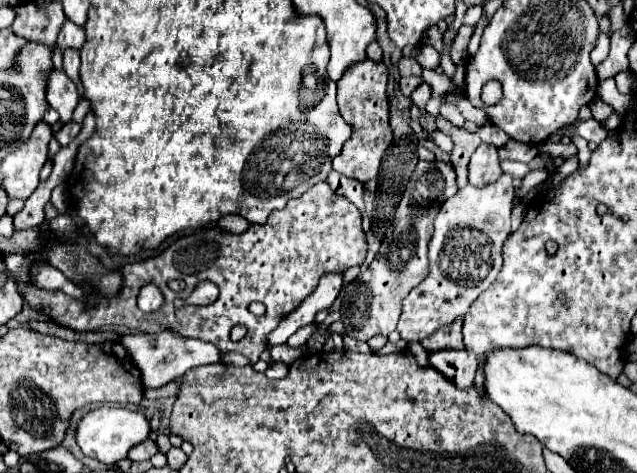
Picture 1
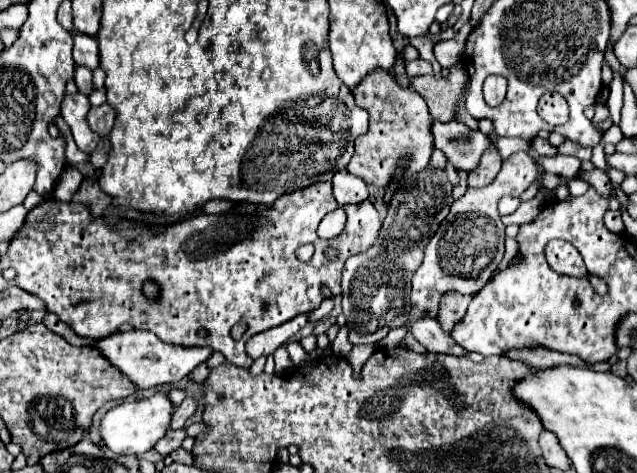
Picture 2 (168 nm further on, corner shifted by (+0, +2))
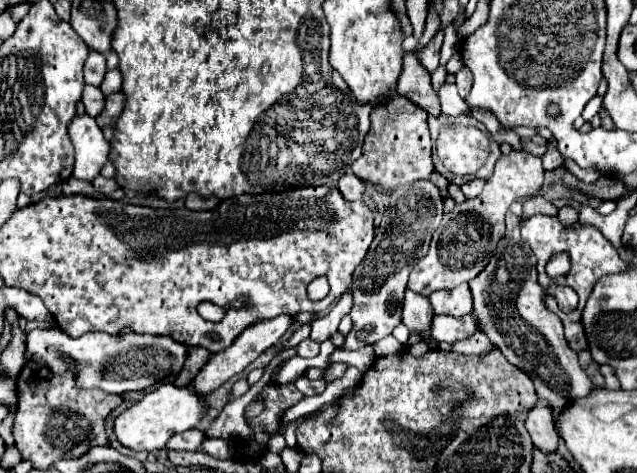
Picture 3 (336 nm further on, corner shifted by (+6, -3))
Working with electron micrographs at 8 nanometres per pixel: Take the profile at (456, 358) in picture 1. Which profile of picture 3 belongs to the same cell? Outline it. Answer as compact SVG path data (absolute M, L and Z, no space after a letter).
M406 290L404 306L402 306L402 322L412 332L420 332L424 336L424 342L430 344L430 348L438 348L438 342L434 342L428 334L428 324L430 324L432 316L434 316L434 312L432 312L428 298L422 294L416 294L412 290Z

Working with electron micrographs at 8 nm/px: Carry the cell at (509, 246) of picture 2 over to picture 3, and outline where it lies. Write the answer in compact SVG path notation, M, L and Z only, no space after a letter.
M462 284L452 290L438 290L438 292L430 294L430 304L436 314L466 316L472 310L470 288L468 288L468 284Z

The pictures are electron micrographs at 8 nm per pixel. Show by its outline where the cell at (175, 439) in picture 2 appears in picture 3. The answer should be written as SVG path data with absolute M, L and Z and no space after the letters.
M186 430L182 434L176 434L174 440L166 444L168 450L200 450L204 442L204 432L202 430Z

